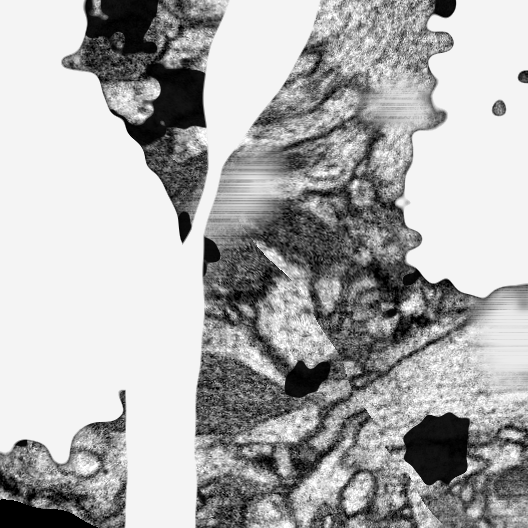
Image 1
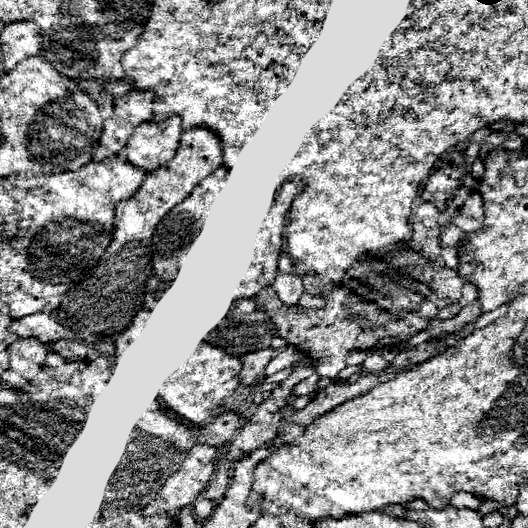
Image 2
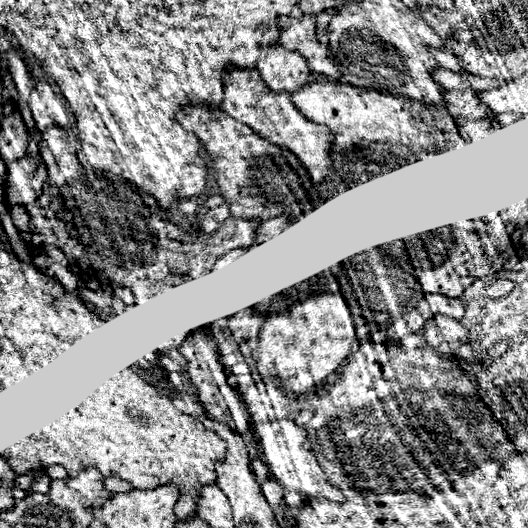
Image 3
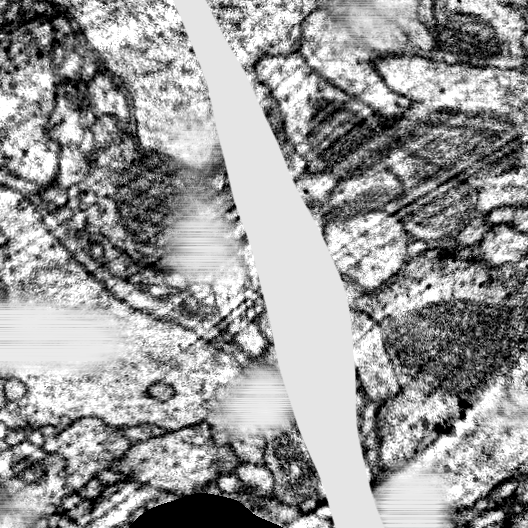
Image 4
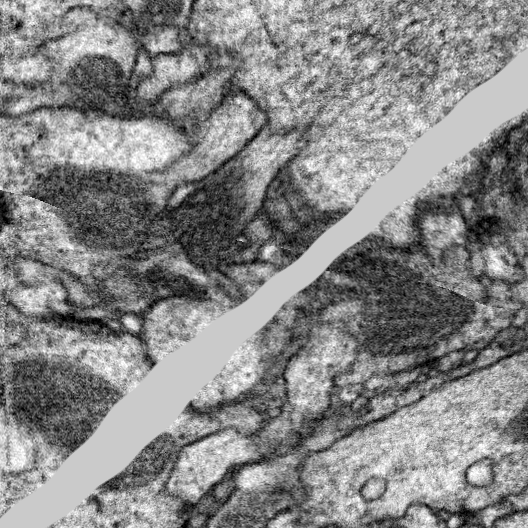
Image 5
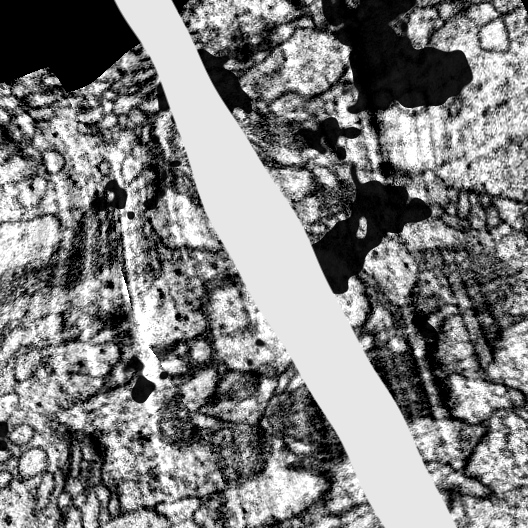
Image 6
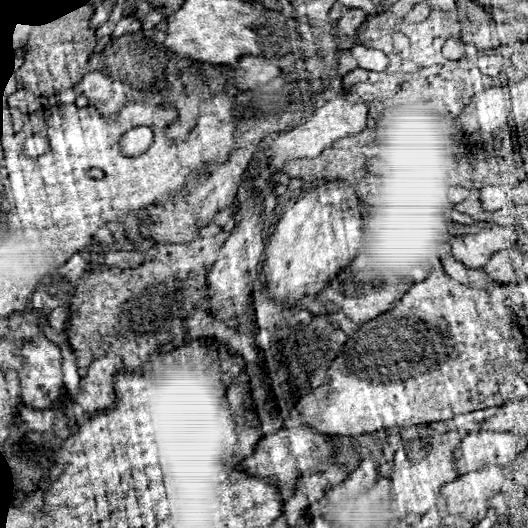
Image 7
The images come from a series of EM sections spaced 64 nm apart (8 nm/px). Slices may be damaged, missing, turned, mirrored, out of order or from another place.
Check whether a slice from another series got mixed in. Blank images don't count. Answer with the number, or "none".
none

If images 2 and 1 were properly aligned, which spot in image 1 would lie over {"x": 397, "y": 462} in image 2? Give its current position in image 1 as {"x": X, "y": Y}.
{"x": 464, "y": 403}

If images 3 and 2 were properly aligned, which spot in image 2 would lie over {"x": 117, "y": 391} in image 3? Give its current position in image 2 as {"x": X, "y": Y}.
{"x": 379, "y": 415}

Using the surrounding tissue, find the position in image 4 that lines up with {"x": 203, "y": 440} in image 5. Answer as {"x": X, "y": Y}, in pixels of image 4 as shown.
{"x": 367, "y": 319}

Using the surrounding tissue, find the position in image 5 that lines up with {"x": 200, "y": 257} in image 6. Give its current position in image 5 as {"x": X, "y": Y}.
{"x": 207, "y": 429}

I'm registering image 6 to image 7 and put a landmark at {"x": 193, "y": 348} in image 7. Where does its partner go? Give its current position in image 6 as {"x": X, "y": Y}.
{"x": 461, "y": 320}

